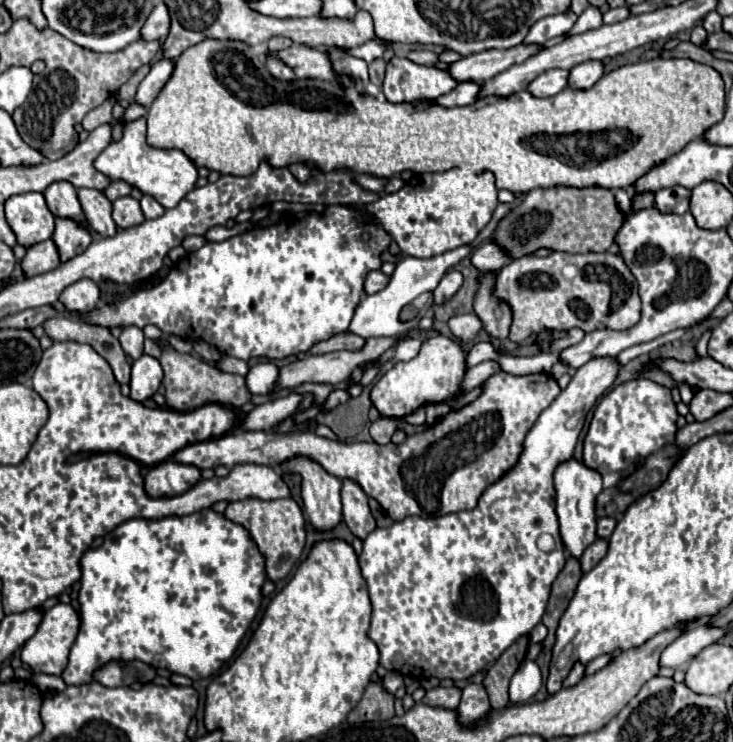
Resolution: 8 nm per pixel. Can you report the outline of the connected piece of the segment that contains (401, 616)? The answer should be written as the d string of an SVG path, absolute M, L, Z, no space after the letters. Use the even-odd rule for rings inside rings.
M593 358L593 362L581 366L569 386L561 390L529 430L517 464L487 486L473 510L437 518L407 516L401 522L393 522L389 528L373 530L365 538L359 564L373 604L369 638L381 652L379 664L383 668L417 678L467 680L493 664L517 638L527 636L537 622L541 622L551 584L567 562L555 514L553 476L557 466L573 456L585 416L613 384L617 368L613 358ZM545 532L555 538L555 548L551 552L537 548L537 538Z

